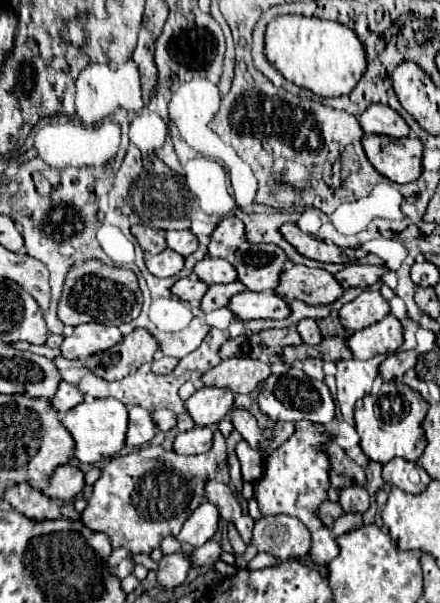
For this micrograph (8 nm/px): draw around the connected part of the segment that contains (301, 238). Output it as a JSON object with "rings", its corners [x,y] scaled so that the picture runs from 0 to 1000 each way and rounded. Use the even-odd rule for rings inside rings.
{"rings":[[[648,370],[639,376],[643,393],[693,426],[734,436],[807,436],[807,416],[766,410],[761,403],[730,400],[702,386],[689,386],[670,370]]]}

